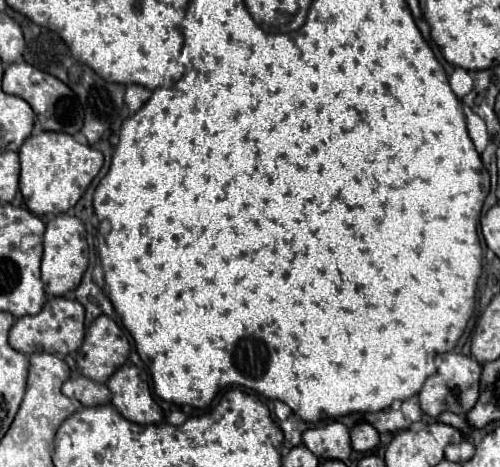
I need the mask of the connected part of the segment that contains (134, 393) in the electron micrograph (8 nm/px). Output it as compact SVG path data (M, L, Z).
M123 365L107 383L115 409L129 421L139 425L151 425L163 421L163 411L151 397L151 387L143 381L141 371L135 365Z

